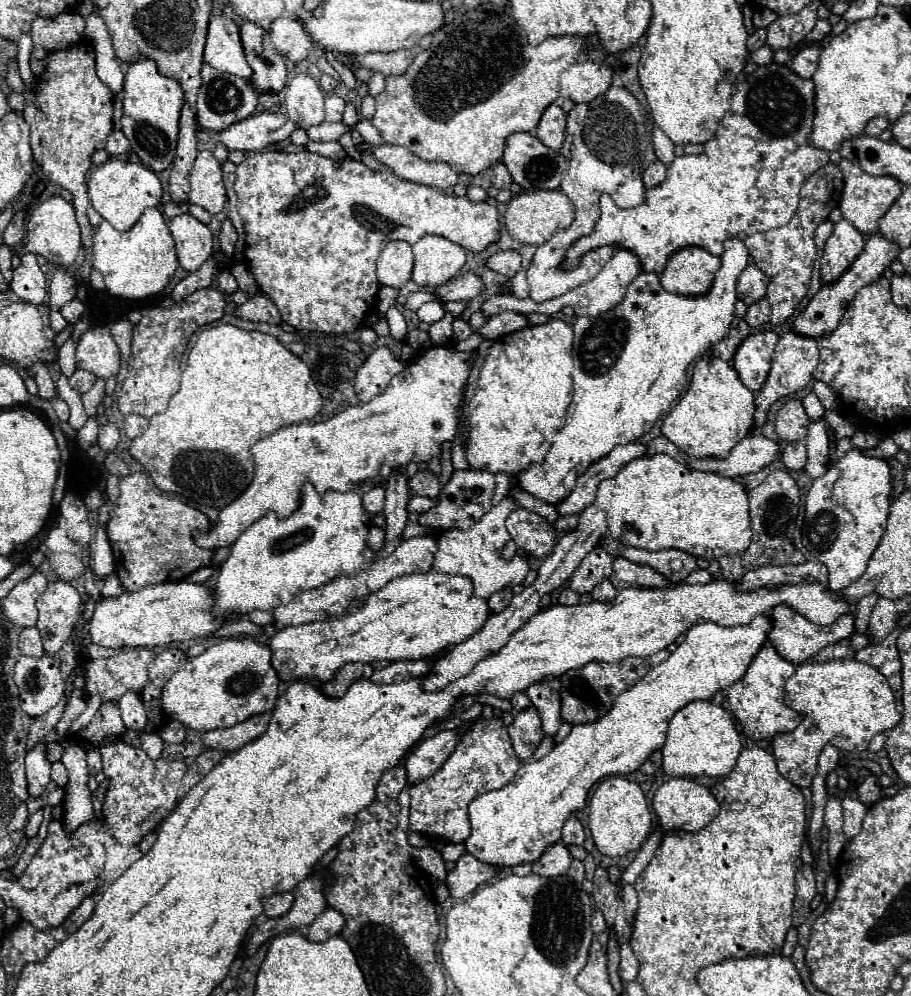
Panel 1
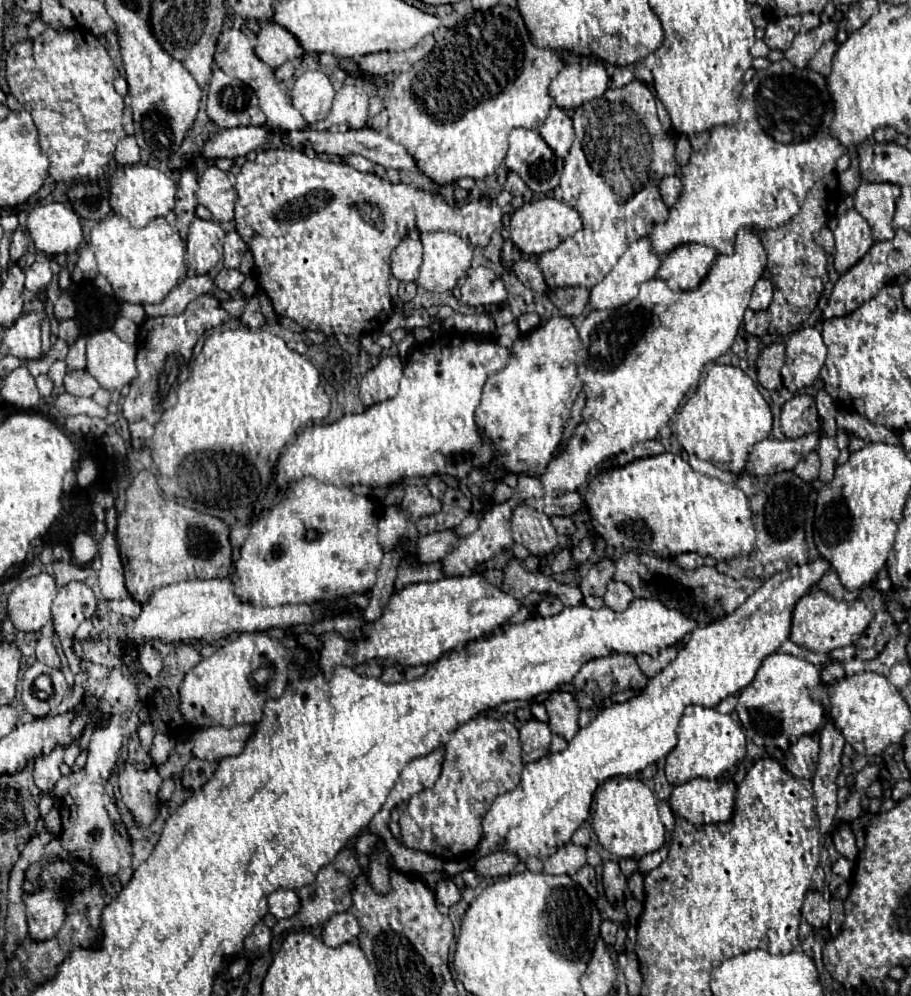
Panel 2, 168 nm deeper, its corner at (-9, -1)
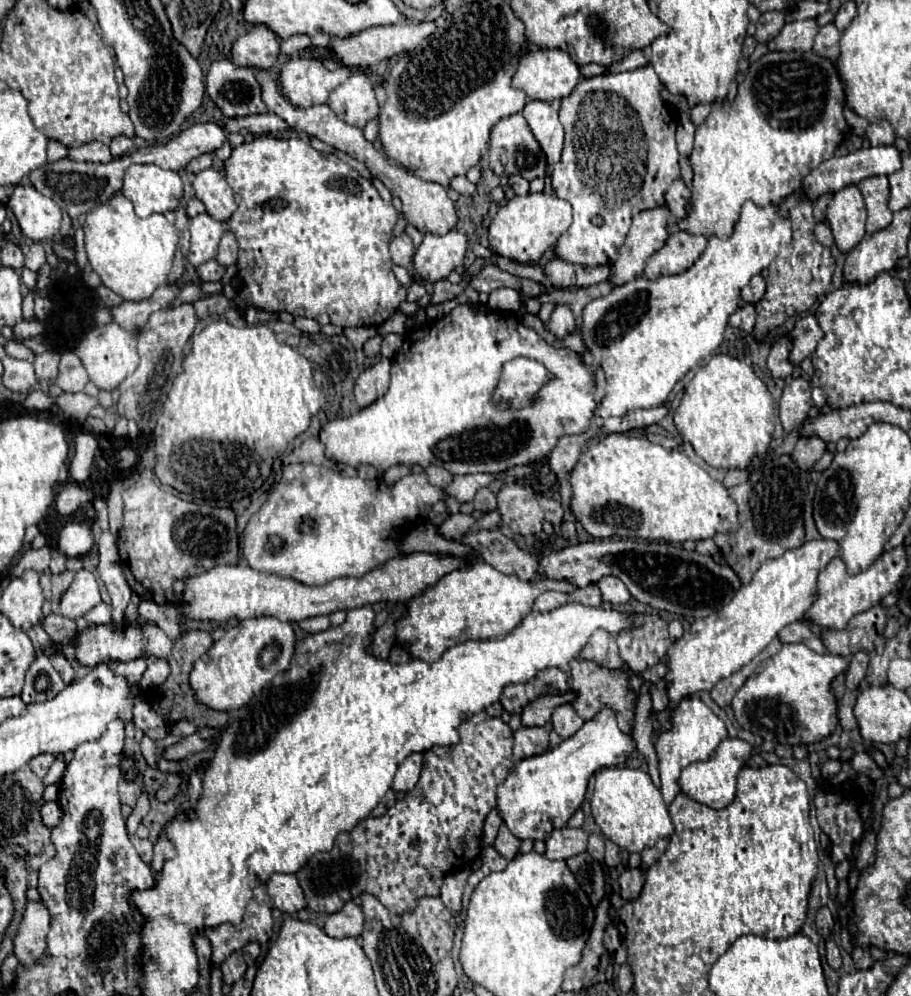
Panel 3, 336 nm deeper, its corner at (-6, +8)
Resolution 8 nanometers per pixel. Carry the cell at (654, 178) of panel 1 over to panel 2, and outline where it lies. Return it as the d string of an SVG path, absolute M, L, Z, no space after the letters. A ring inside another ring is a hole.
M667 176L667 178L661 182L659 190L661 190L663 202L667 204L667 208L671 208L671 206L673 206L673 204L679 200L681 188L683 188L683 184L681 184L679 176Z

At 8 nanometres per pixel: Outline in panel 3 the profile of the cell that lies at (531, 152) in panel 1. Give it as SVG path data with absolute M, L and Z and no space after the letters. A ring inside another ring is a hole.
M516 113L516 115L510 115L506 119L502 119L500 123L496 123L492 127L492 133L490 133L490 147L488 147L488 159L490 159L490 169L496 173L496 175L512 175L512 173L518 173L532 181L536 177L544 177L548 173L548 161L546 161L546 155L540 147L540 143L536 141L536 137L532 135L526 119Z

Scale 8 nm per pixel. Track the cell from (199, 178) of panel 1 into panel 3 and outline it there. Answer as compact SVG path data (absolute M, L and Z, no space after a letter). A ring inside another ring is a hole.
M212 167L200 171L192 181L192 189L196 197L206 205L208 215L212 215L214 219L226 221L236 211L234 193L220 171Z

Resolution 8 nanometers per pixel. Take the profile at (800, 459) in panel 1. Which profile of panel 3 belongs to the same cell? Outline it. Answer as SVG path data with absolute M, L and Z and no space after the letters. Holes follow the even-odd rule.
M800 437L798 443L796 443L796 449L792 453L792 459L802 471L810 471L814 467L814 463L822 457L824 451L826 451L826 443L822 439Z

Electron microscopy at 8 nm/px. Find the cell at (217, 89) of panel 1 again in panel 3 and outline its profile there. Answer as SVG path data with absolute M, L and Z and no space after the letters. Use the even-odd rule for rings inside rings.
M218 59L210 65L206 75L206 93L228 119L266 113L254 71L238 67L230 59Z

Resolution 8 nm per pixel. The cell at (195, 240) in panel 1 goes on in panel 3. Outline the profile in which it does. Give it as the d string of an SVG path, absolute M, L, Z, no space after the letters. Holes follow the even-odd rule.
M200 213L190 219L190 255L188 261L198 267L218 253L218 243L224 233L224 227L220 221L212 219L208 213Z

